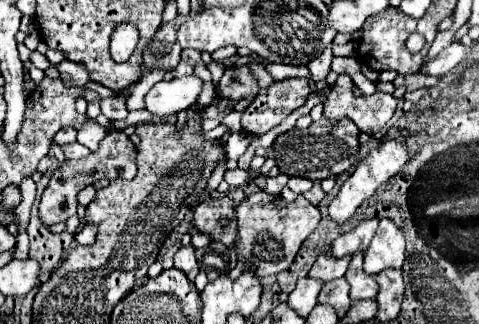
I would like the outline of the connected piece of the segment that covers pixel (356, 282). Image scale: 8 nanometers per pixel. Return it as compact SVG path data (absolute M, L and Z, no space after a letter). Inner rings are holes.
M363 252L353 254L353 260L349 264L349 270L347 270L345 278L351 284L351 300L353 302L377 296L379 286L375 282L375 276L371 276L363 270Z

